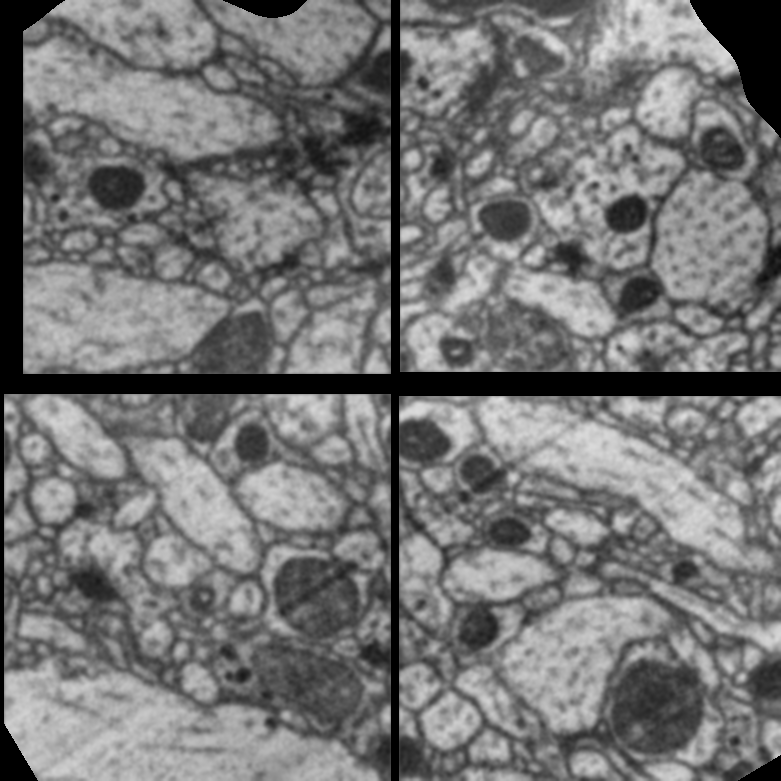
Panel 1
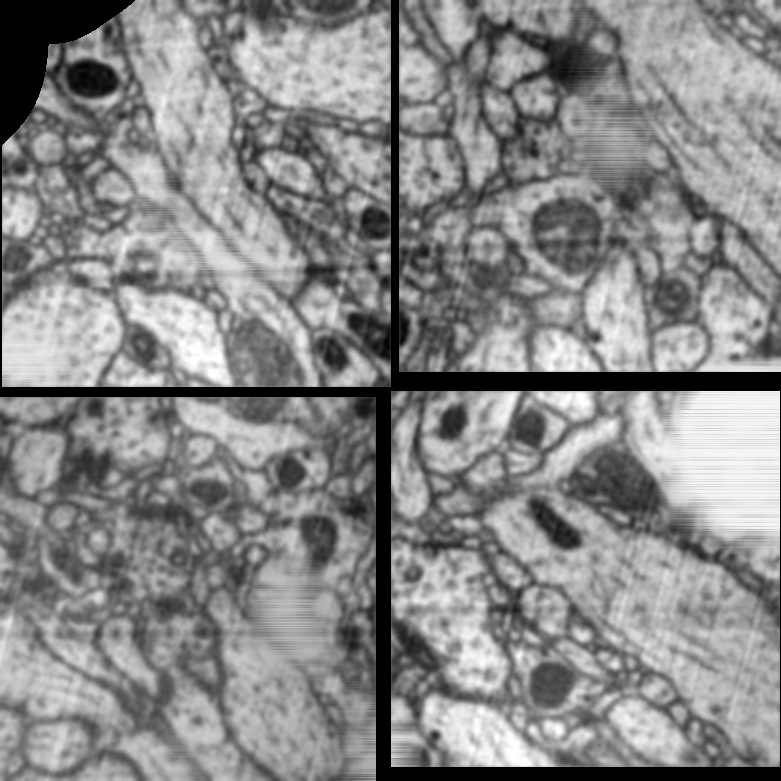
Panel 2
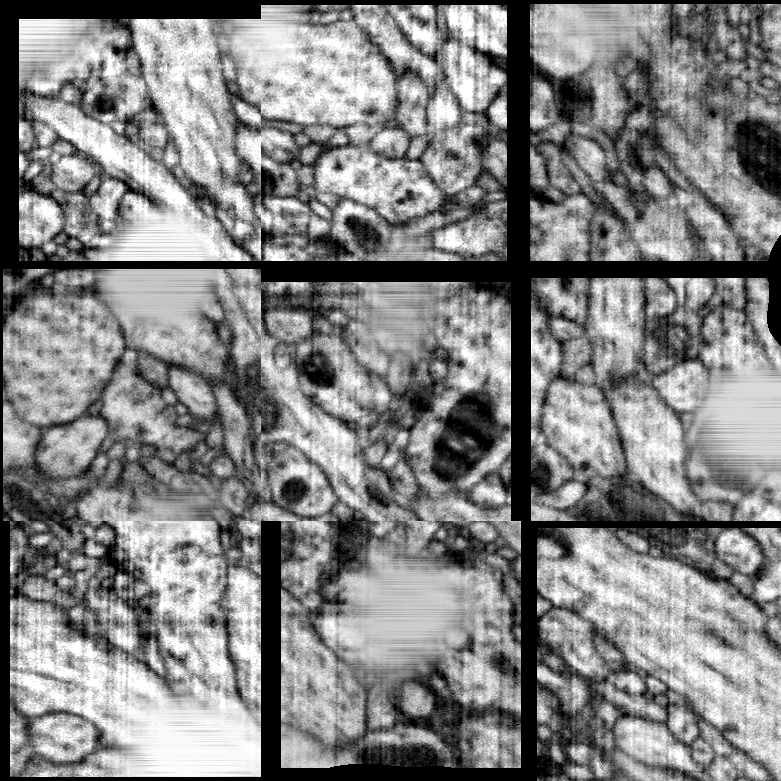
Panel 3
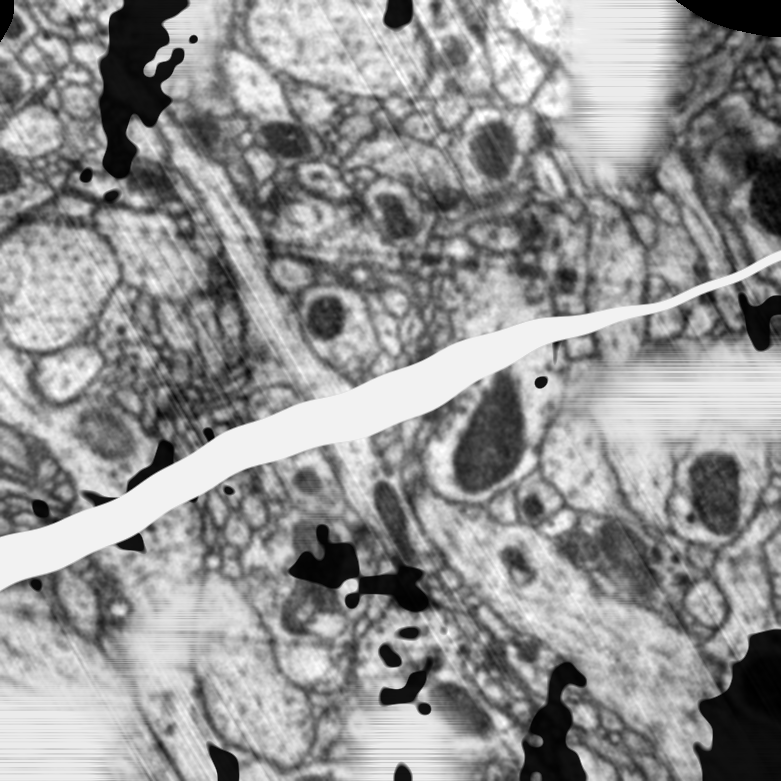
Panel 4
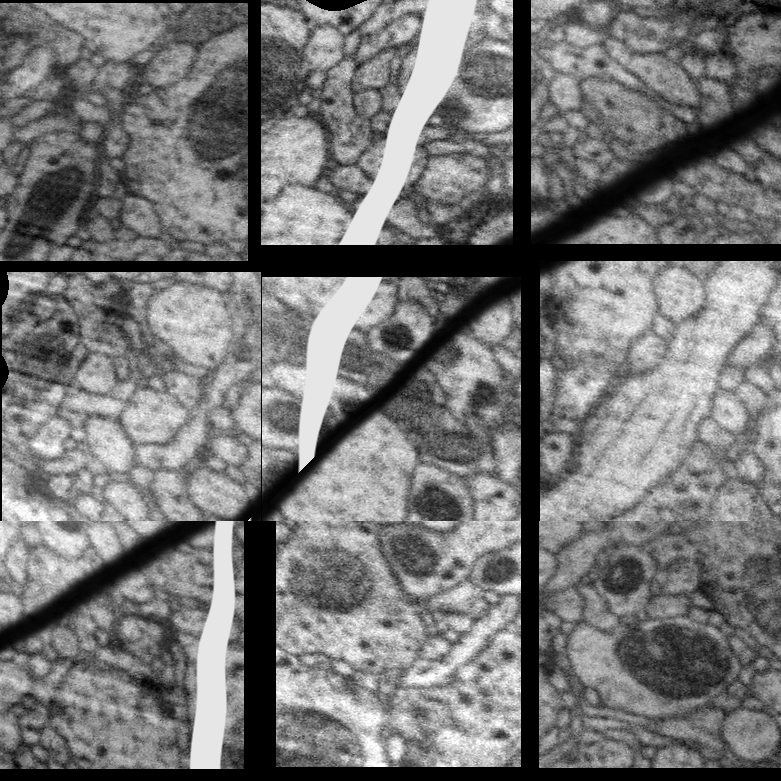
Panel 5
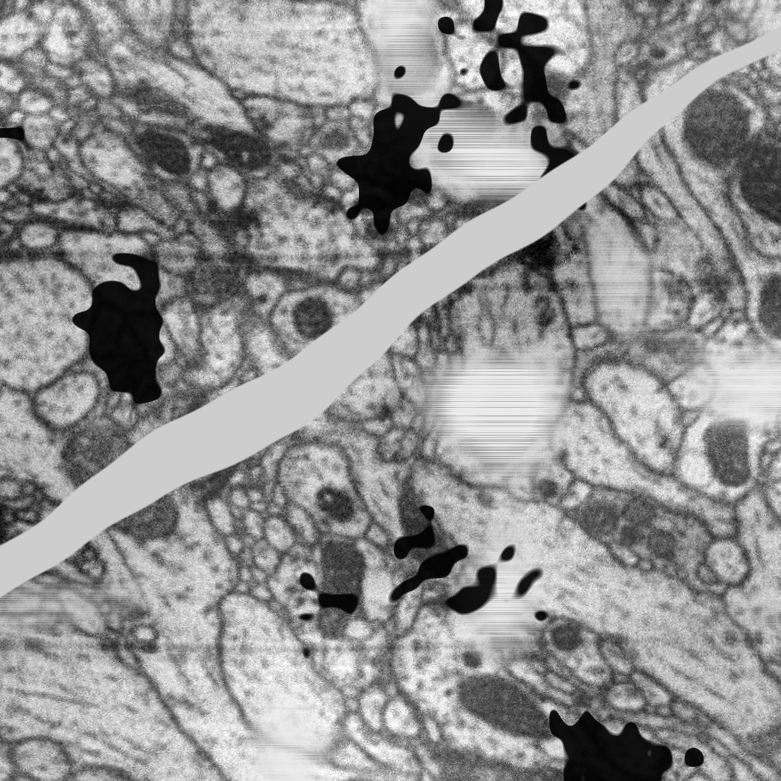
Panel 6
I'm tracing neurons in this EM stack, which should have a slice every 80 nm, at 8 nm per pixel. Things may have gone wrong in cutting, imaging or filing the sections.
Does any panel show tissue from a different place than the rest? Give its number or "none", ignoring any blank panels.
5

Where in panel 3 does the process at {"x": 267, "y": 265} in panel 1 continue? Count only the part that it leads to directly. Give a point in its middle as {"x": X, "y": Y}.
{"x": 494, "y": 673}

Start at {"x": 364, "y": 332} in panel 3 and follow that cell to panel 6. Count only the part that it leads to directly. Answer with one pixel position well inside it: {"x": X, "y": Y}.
{"x": 407, "y": 374}

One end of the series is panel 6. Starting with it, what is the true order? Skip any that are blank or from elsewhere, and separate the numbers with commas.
6, 4, 3, 2, 1

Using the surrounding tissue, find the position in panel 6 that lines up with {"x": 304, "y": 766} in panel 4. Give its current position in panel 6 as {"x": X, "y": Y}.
{"x": 350, "y": 767}

